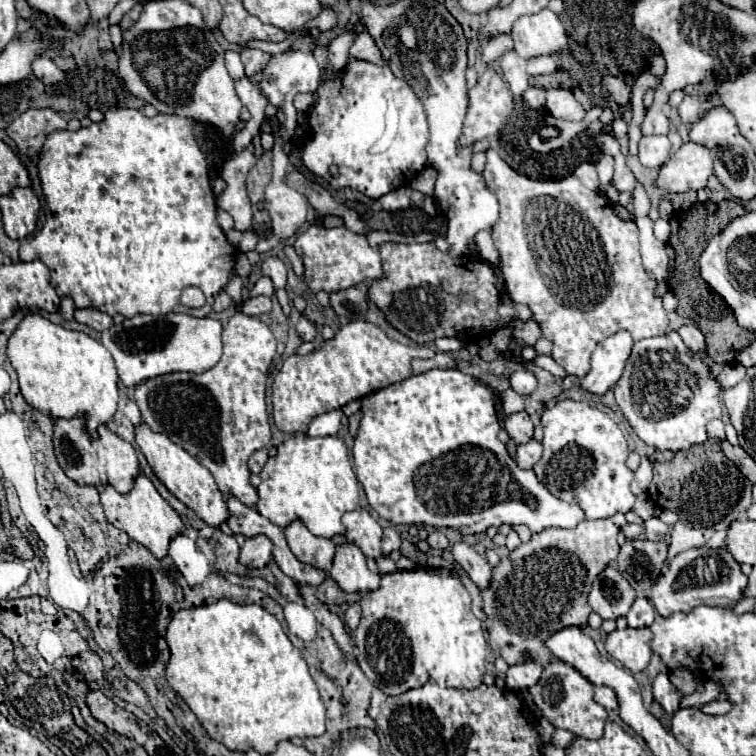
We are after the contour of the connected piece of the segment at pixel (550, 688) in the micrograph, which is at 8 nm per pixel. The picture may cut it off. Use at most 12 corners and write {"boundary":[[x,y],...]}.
{"boundary":[[563,661],[529,689],[543,717],[601,739],[607,711],[593,685]]}

